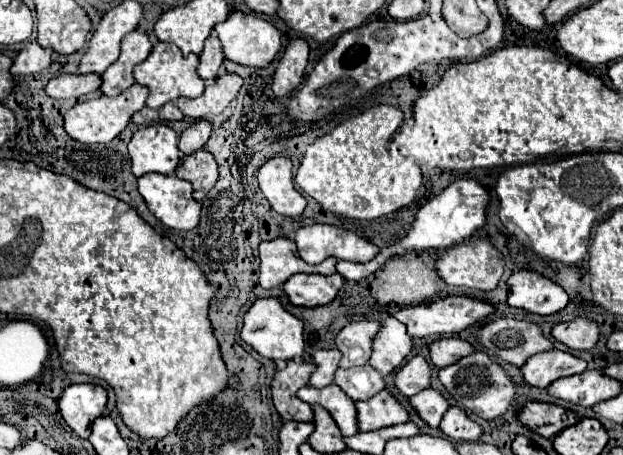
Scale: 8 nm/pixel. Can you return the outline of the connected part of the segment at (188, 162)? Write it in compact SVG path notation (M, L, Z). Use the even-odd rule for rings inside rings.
M199 149L181 159L175 175L189 181L193 185L193 197L203 201L217 181L217 163L209 151Z

